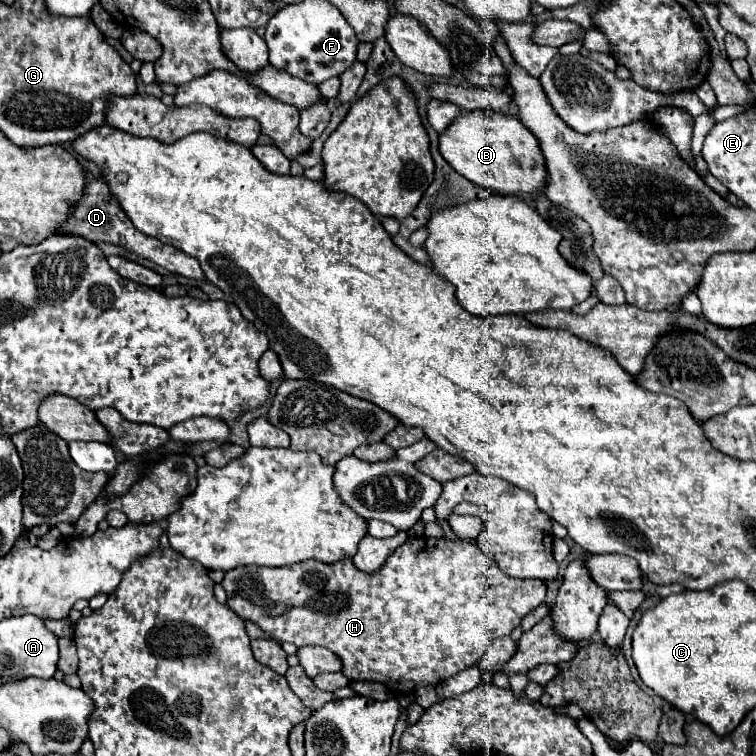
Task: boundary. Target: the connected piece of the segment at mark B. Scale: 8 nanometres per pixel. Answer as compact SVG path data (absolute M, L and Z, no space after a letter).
M492 110L462 112L440 134L442 158L464 178L504 196L542 192L546 182L544 156L536 136L512 114Z

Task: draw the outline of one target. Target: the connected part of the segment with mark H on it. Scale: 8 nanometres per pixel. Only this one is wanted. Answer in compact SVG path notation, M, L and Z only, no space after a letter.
M426 536L408 540L406 544L398 546L396 552L384 564L384 568L380 570L380 574L364 574L364 572L356 570L352 560L340 560L334 566L328 566L324 562L316 562L316 560L304 560L304 562L298 562L298 564L292 564L292 566L282 566L282 568L268 568L268 566L238 566L238 568L232 568L224 574L222 588L226 590L226 596L228 596L226 606L236 616L240 616L242 620L254 622L256 626L260 626L264 632L272 634L280 642L292 642L298 648L300 646L324 646L324 648L332 650L334 654L338 654L342 658L342 664L344 664L342 672L348 674L350 680L382 682L382 684L386 684L386 688L394 696L398 696L400 692L414 692L420 686L434 686L434 684L458 674L460 670L468 668L470 664L482 660L486 648L496 638L510 636L510 632L520 626L520 620L526 614L530 614L536 606L540 606L544 602L544 596L546 596L546 584L544 582L508 578L506 574L500 572L500 568L492 562L492 558L488 558L476 546L476 542L452 542L452 540L446 540L446 538L436 540L436 538L426 538Z

